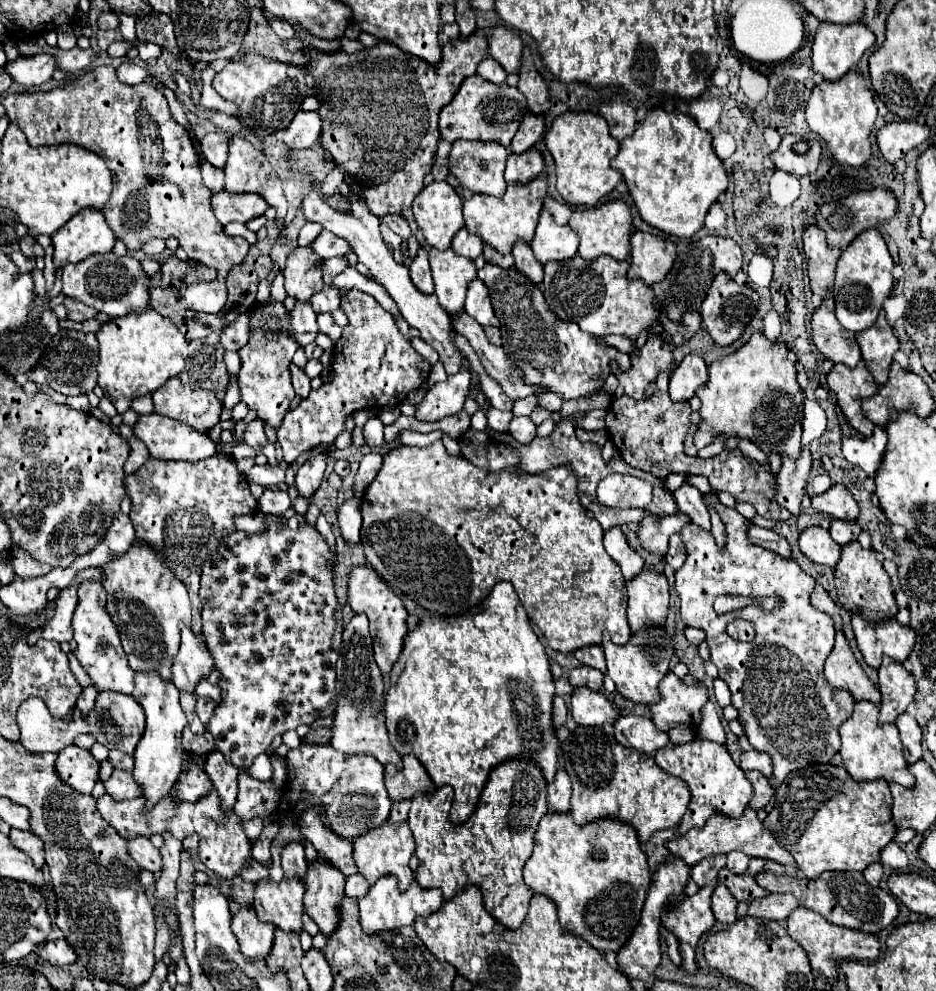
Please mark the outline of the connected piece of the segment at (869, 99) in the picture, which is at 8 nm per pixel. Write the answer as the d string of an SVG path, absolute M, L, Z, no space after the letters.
M850 70L836 82L822 80L812 88L806 120L812 132L822 136L832 152L832 156L844 166L862 166L870 158L870 130L874 126L878 108L874 102L874 94L866 86L866 80L856 70Z

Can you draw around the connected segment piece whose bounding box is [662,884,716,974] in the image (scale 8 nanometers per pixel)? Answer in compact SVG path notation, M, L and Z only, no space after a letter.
M716 884L700 888L694 896L686 896L684 902L664 912L662 922L668 932L678 938L678 950L682 954L682 966L686 972L694 974L698 970L694 960L694 950L702 934L710 932L714 926L714 914L710 910L710 896Z

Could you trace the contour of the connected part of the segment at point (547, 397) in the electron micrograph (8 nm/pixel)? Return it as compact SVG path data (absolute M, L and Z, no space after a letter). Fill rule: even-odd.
M536 392L536 402L538 402L538 406L542 406L550 412L558 412L562 406L562 398L558 398L558 394L550 394L550 392L542 392L540 396Z

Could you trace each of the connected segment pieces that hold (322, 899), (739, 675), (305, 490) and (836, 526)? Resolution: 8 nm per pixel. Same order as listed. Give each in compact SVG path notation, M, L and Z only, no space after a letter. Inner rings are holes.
M316 860L308 866L304 882L304 908L326 938L334 934L340 922L344 882L346 878L342 878L342 874L338 874L338 870L334 870L332 866L326 866L326 862Z
M714 494L704 496L704 500L716 506L720 514L728 544L726 548L718 548L712 534L698 528L696 524L686 524L680 534L686 548L686 562L676 572L676 592L682 600L680 604L680 618L686 626L696 626L706 632L706 644L712 652L712 662L718 668L718 676L728 684L732 692L732 706L738 710L738 722L744 726L744 734L748 742L758 752L766 752L772 756L774 762L774 780L780 784L784 778L794 772L802 770L810 764L828 764L830 758L840 750L840 734L838 728L846 722L852 714L854 698L846 694L846 690L834 690L824 678L824 660L834 648L834 622L828 614L812 608L810 594L816 586L814 578L808 576L794 560L782 558L762 546L750 546L746 542L746 518L742 518L734 508L724 508ZM720 594L742 594L742 596L780 596L782 608L776 614L766 614L760 608L744 608L736 616L754 622L756 638L748 644L732 640L726 634L726 624L732 620L732 614L716 614L712 604L714 598Z
M324 452L318 454L316 458L306 460L298 472L296 472L296 490L302 498L312 498L314 492L318 490L322 478L324 478L324 468L326 468L326 456Z
M834 520L832 524L830 524L830 534L832 534L832 538L840 544L840 546L844 546L844 544L848 544L848 542L854 542L858 536L860 536L860 526L856 524L856 522L844 522L844 520Z

